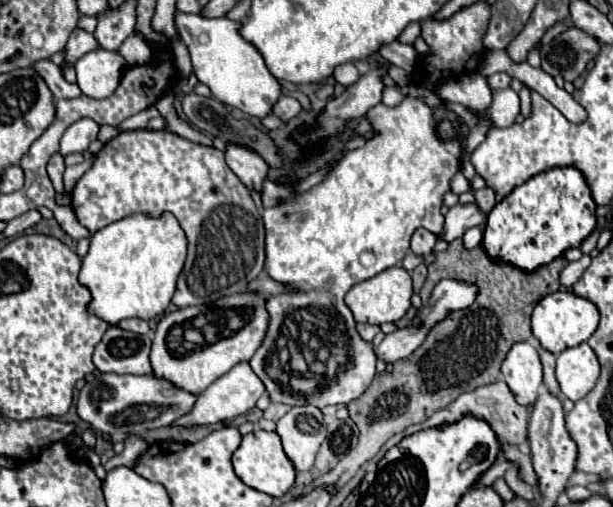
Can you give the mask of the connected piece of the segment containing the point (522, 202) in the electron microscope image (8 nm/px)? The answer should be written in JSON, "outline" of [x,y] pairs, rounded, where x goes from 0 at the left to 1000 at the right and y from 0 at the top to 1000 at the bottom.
{"outline":[[[902,329],[886,341],[869,345],[853,365],[840,369],[817,400],[804,408],[804,416],[794,428],[788,487],[808,515],[830,515],[834,523],[853,531],[853,535],[873,535],[876,527],[902,515],[905,507],[915,507],[918,495],[931,487],[945,487],[971,452],[974,428],[971,428],[971,396],[964,389],[964,373],[951,349],[951,341],[938,329]]]}

